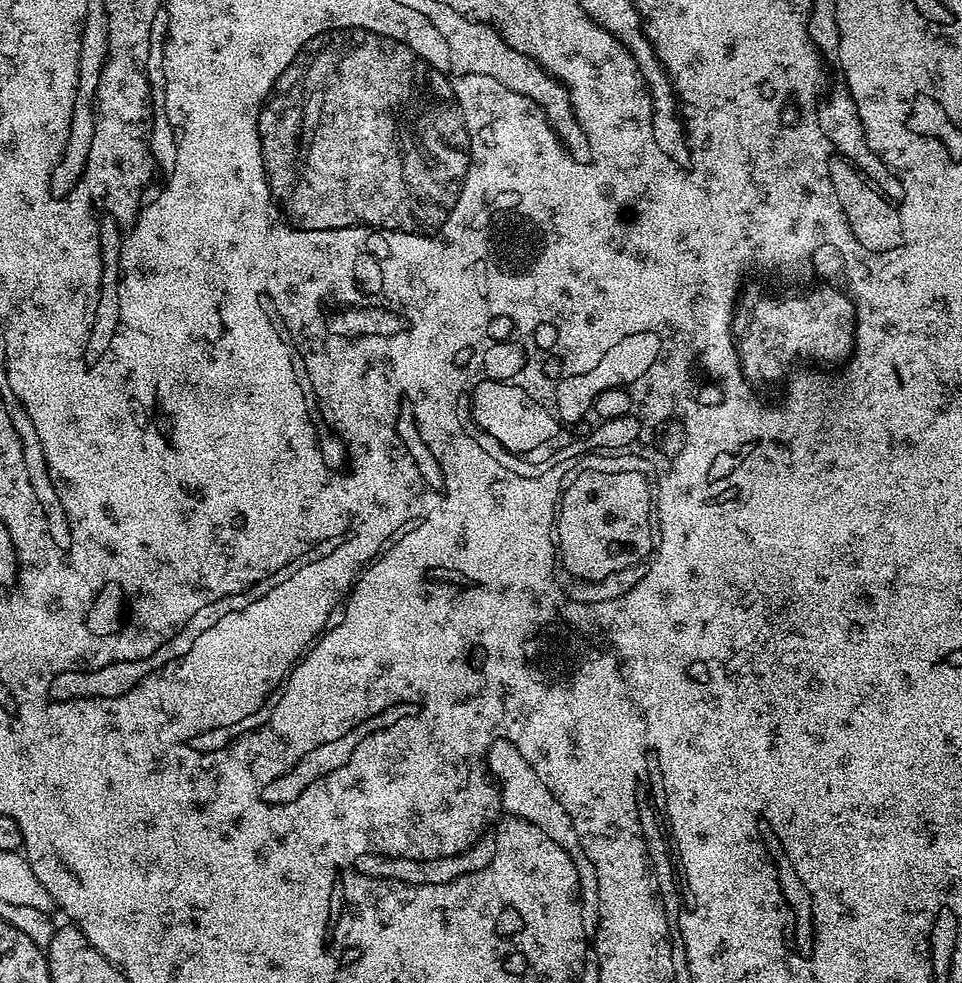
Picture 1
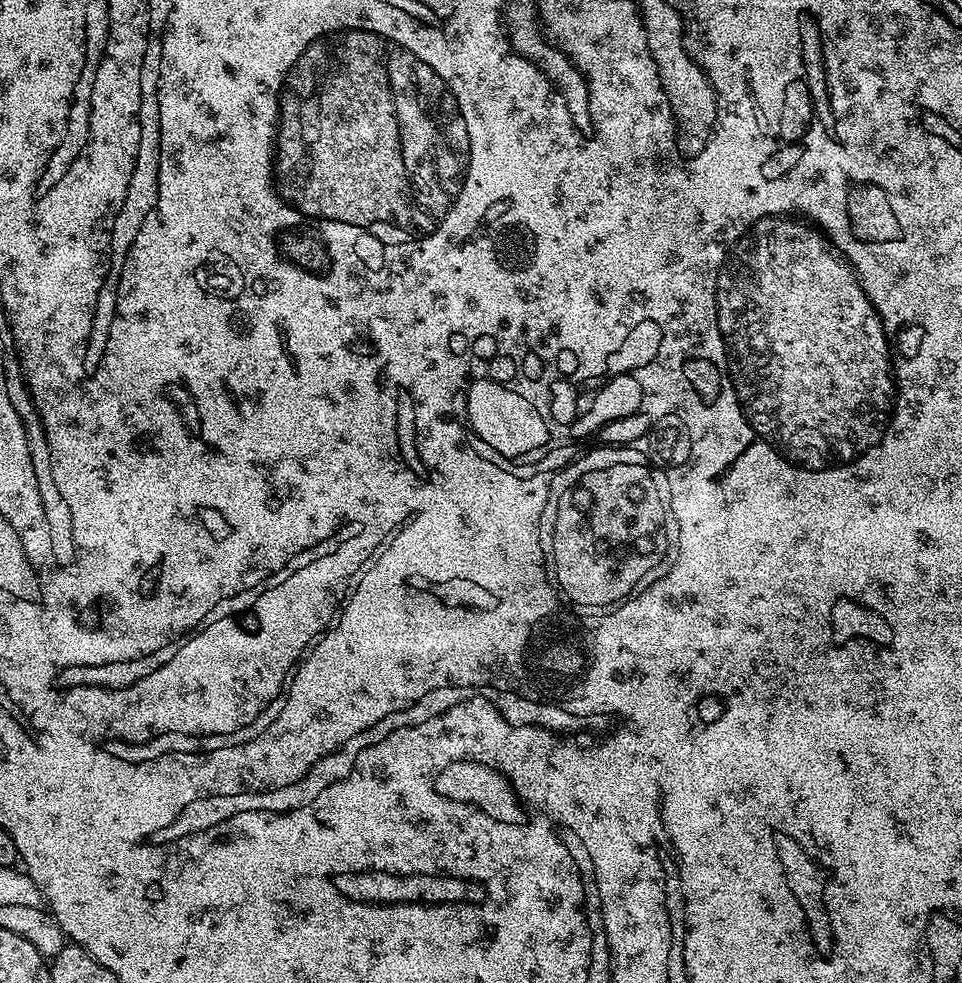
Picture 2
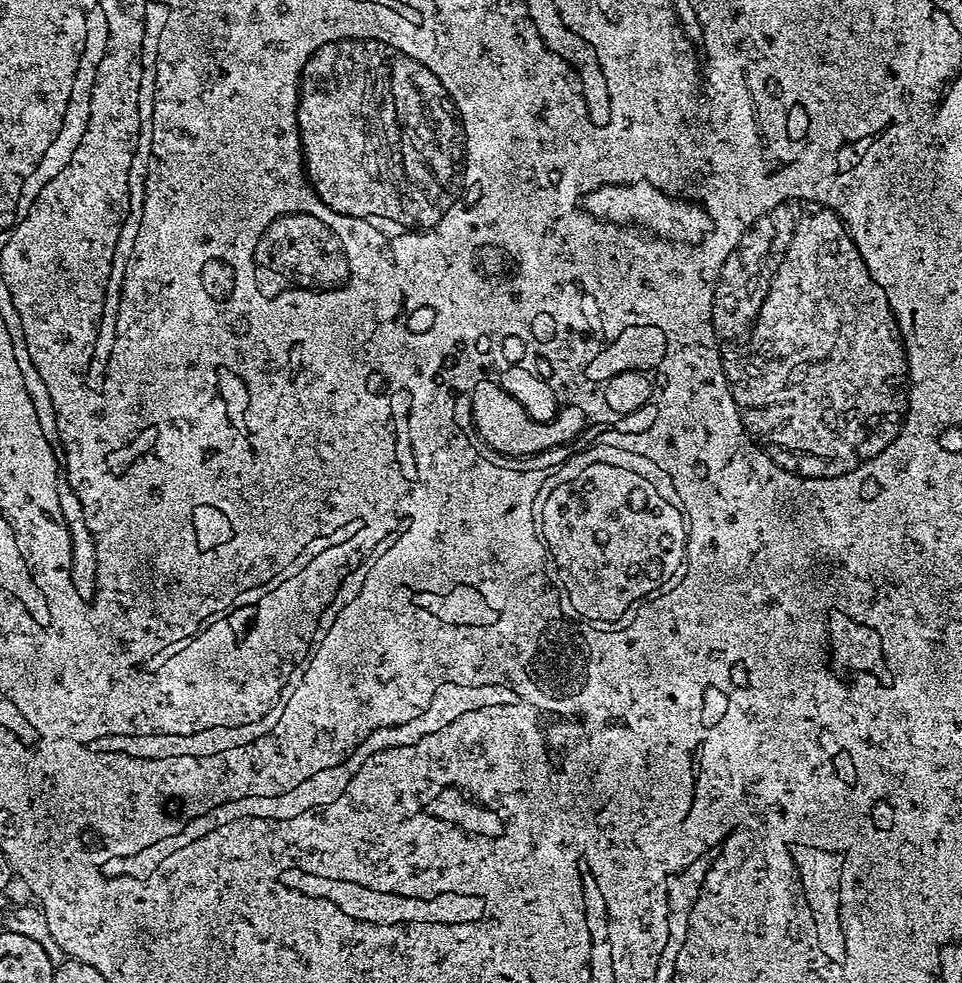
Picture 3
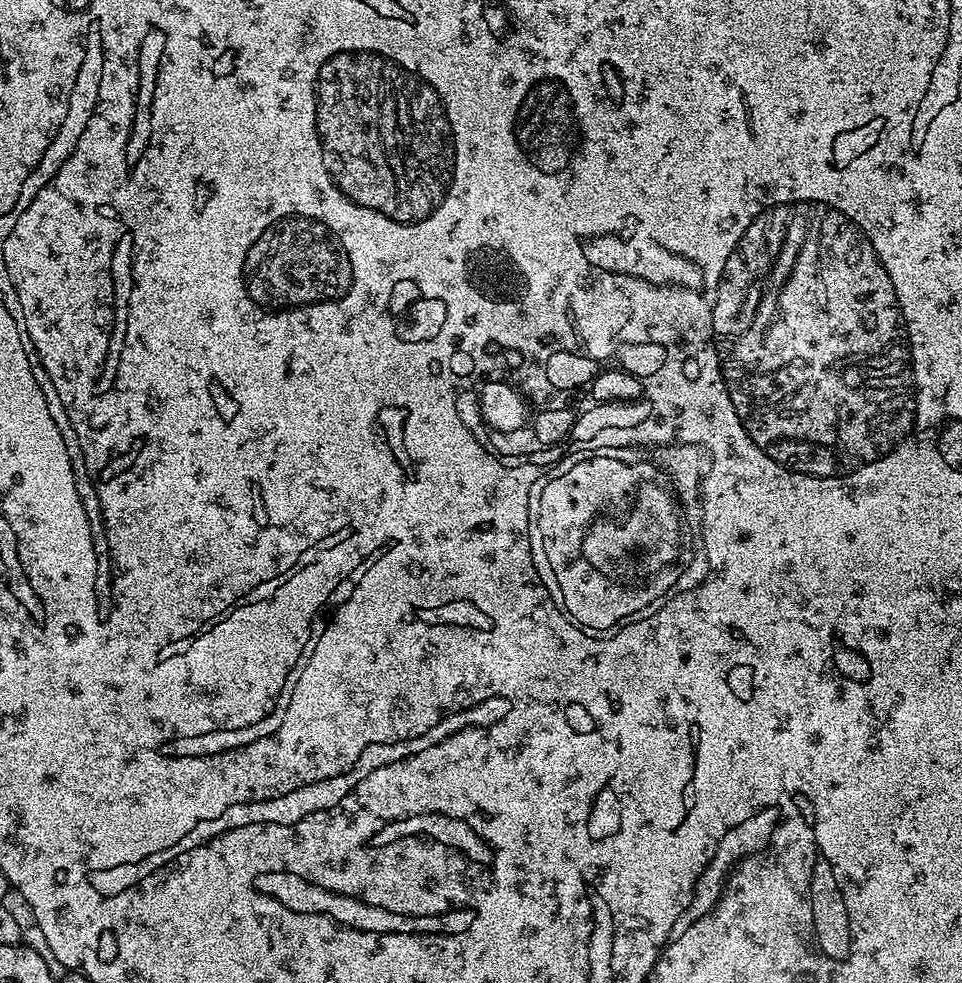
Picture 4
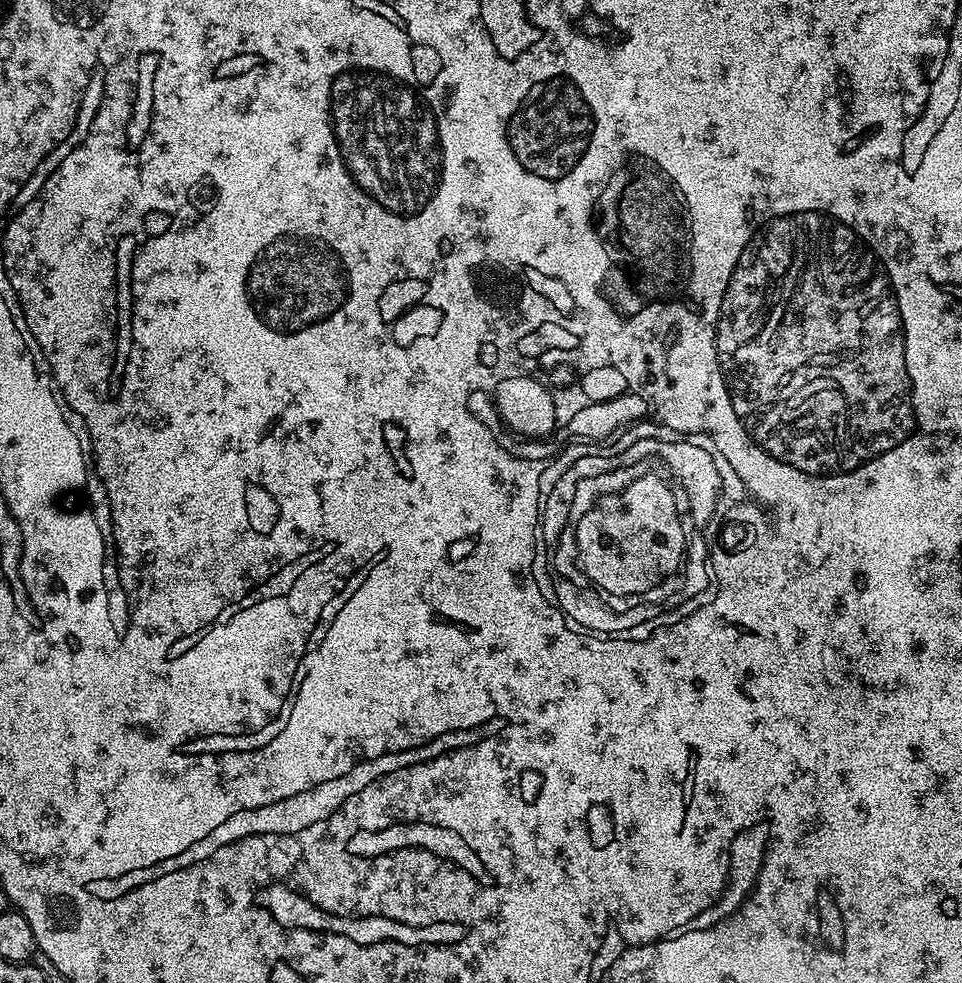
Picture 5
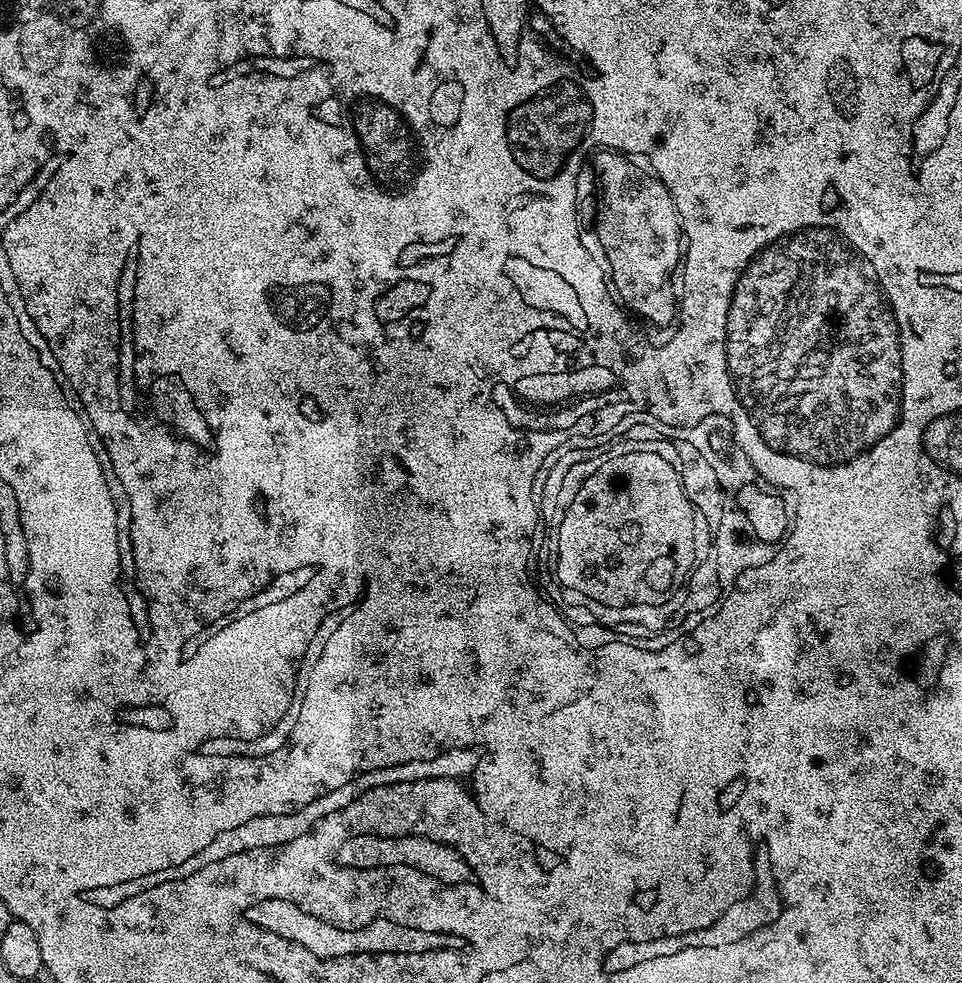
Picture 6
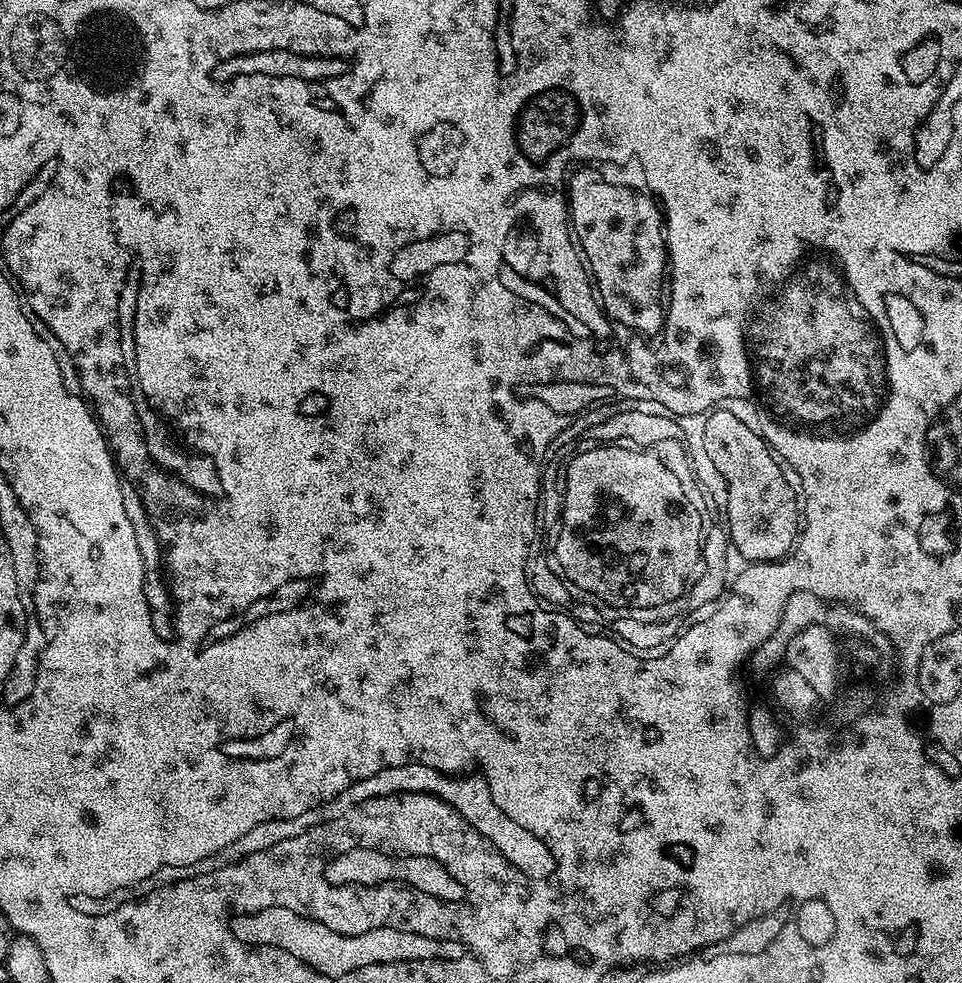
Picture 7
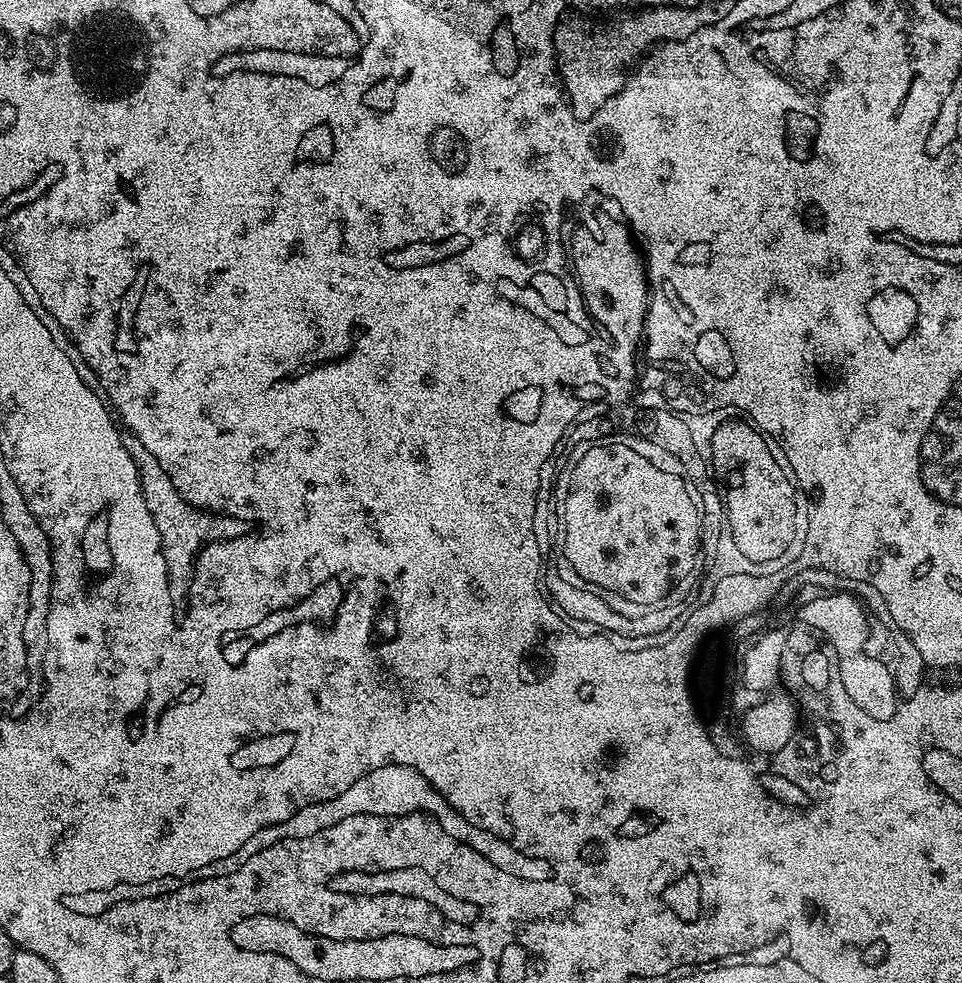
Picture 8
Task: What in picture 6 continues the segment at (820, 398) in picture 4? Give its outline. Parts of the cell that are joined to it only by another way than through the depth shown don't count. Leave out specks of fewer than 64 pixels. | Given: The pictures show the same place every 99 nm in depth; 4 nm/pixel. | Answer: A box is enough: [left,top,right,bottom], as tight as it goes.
[726,228,904,468]

